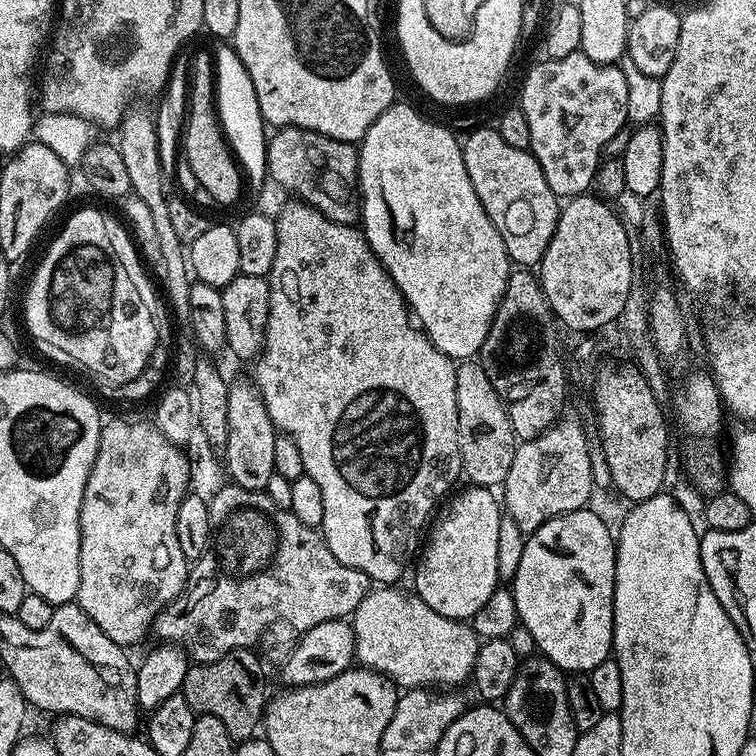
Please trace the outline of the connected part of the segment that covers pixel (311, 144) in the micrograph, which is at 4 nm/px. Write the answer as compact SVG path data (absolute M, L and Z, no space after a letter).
M280 126L267 141L267 175L271 183L289 192L289 197L312 205L325 216L339 224L355 225L358 208L353 203L358 192L360 153L355 143L335 140L314 130Z

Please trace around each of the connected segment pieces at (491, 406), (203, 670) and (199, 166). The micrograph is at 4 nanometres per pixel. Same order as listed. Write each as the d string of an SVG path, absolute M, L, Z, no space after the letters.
M475 359L457 363L456 393L458 394L458 442L460 443L460 467L465 477L469 476L473 485L503 485L506 474L510 470L510 462L514 462L517 439L510 426L508 411L504 399L494 390L494 382L486 378L486 370Z
M239 648L214 662L193 663L184 679L182 694L192 711L201 716L213 716L230 730L234 742L251 740L257 735L266 711L264 700L264 668L255 651Z
M200 52L196 56L196 61L191 61L190 99L186 104L186 123L183 128L182 154L186 162L190 162L190 170L194 170L194 178L198 178L200 188L206 190L206 194L210 194L213 205L234 203L240 196L242 169L220 124L214 87L214 60L209 53L207 56L206 53Z

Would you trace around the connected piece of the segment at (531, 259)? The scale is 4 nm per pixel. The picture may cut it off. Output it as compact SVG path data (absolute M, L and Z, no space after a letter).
M495 127L472 128L462 147L474 194L478 194L478 202L482 202L498 234L502 234L509 261L516 266L539 265L550 238L554 238L562 207L546 182L546 174L542 174L542 166L529 149L510 146Z

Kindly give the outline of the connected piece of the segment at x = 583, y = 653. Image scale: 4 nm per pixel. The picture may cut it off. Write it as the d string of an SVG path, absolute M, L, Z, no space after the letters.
M588 506L567 512L561 516L551 516L538 530L534 530L524 541L522 550L522 560L518 565L518 570L510 581L510 589L514 598L516 615L519 623L530 634L534 636L534 642L538 649L539 655L543 659L556 665L561 672L565 674L587 674L594 670L602 661L609 659L613 655L612 651L612 631L614 630L614 582L616 581L616 542L613 536L606 528L606 523L598 518L598 515L591 511Z

